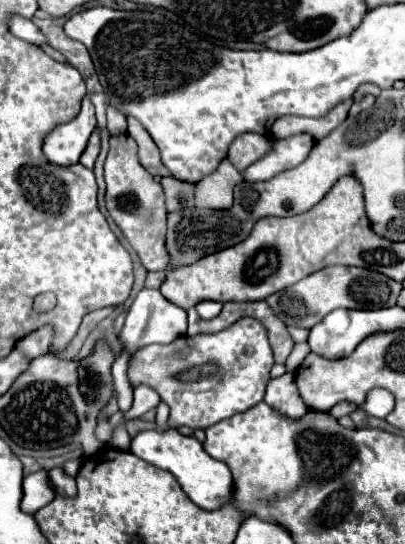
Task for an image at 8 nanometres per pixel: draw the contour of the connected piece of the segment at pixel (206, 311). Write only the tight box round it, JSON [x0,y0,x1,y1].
[197,300,223,320]

